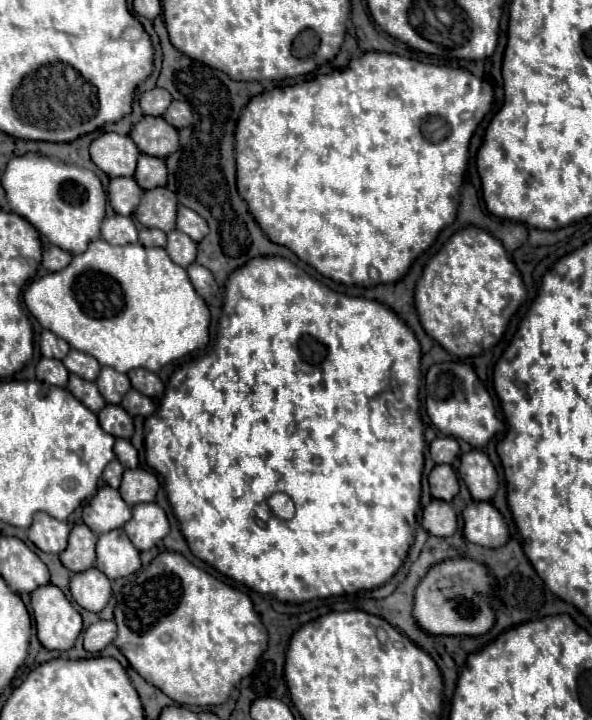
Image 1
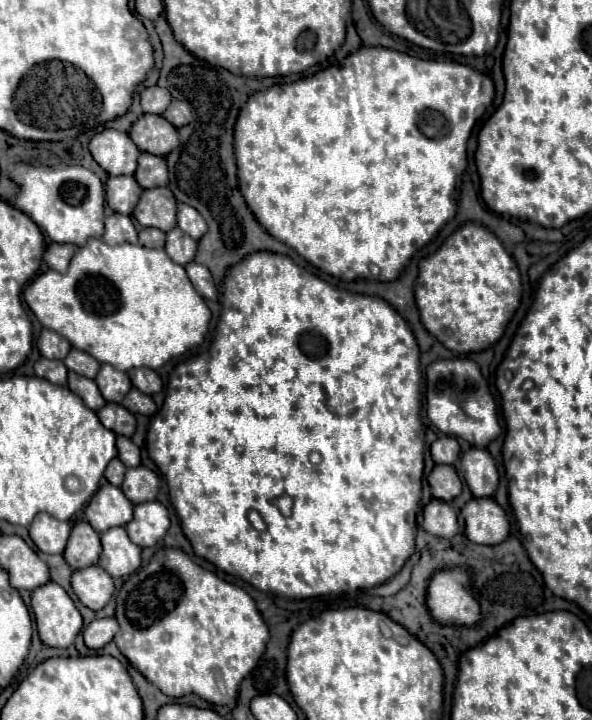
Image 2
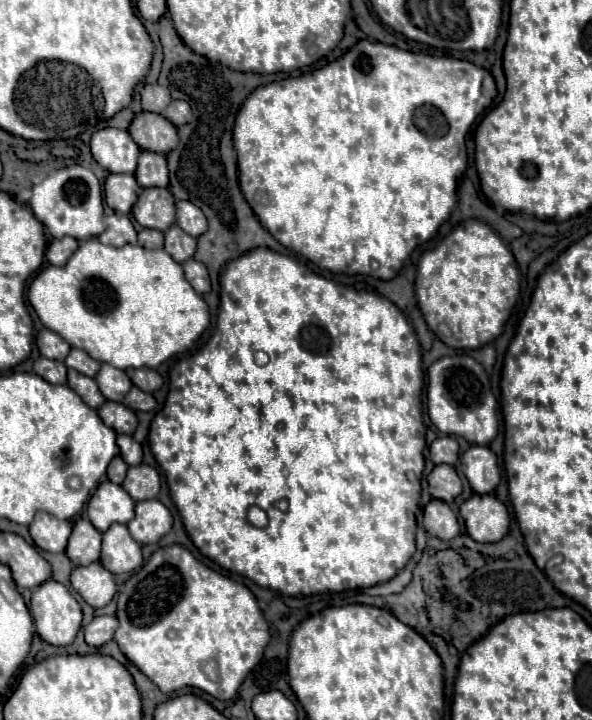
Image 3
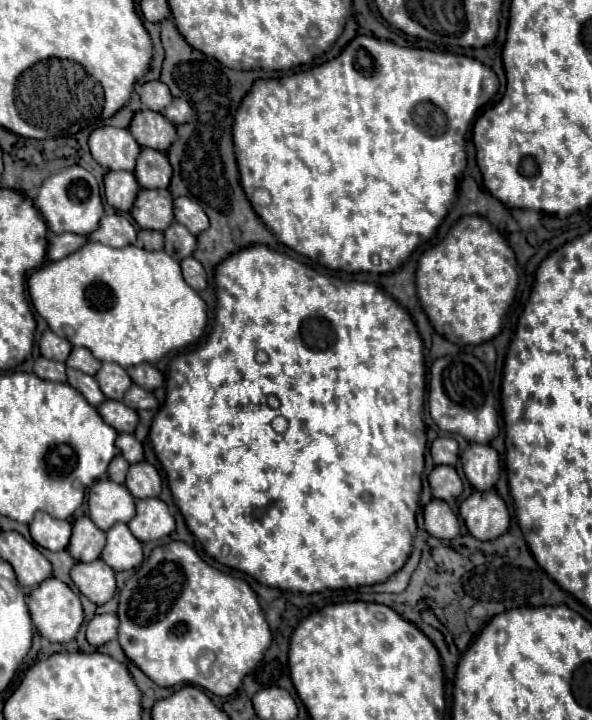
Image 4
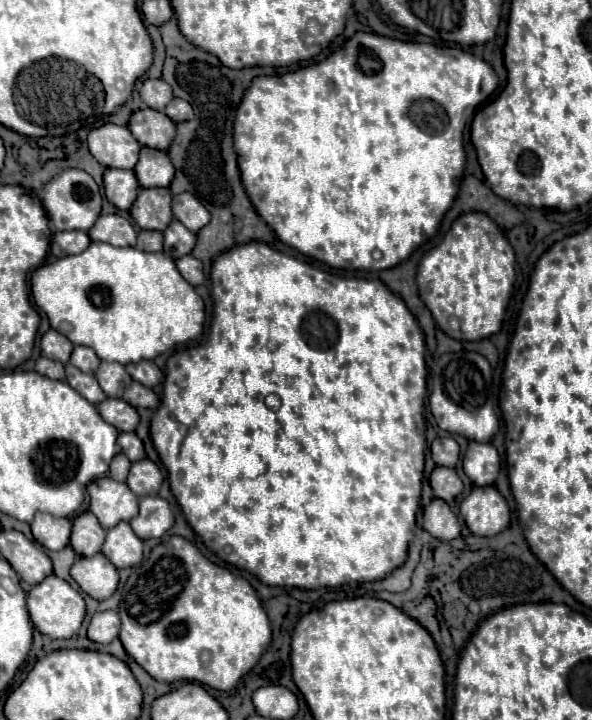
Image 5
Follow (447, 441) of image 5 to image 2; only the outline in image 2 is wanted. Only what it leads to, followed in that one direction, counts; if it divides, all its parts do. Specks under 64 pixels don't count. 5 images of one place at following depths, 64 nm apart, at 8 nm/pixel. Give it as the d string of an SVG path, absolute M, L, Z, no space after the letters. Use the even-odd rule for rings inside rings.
M440 436L436 442L432 442L430 452L436 464L454 464L460 456L460 446L454 436Z

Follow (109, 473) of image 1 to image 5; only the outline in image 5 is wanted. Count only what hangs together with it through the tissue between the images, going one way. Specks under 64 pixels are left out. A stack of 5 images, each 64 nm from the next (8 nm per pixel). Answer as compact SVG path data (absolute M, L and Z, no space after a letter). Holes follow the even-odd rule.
M118 454L114 456L112 464L110 464L110 476L118 482L124 482L126 480L126 474L130 472L130 460L124 456L124 454Z

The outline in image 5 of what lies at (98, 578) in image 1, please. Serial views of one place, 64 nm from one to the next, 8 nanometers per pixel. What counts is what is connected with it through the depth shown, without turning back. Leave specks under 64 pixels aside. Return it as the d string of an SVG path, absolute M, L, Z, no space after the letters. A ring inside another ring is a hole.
M102 552L90 558L78 558L70 574L94 600L106 600L118 588L118 570Z

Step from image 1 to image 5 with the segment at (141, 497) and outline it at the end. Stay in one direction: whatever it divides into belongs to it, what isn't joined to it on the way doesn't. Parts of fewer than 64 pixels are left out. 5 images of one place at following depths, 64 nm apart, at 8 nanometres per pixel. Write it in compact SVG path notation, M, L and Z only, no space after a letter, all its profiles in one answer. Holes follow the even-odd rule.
M144 458L132 464L126 484L136 496L148 496L148 494L158 494L162 480L164 478L160 468L150 458Z

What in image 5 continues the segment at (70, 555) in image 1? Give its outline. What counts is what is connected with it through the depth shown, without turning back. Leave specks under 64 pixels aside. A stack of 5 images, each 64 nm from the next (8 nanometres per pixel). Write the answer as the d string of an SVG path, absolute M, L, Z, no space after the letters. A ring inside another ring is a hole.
M84 512L74 520L70 546L78 556L94 556L102 550L106 530L100 526L98 518L92 512Z

